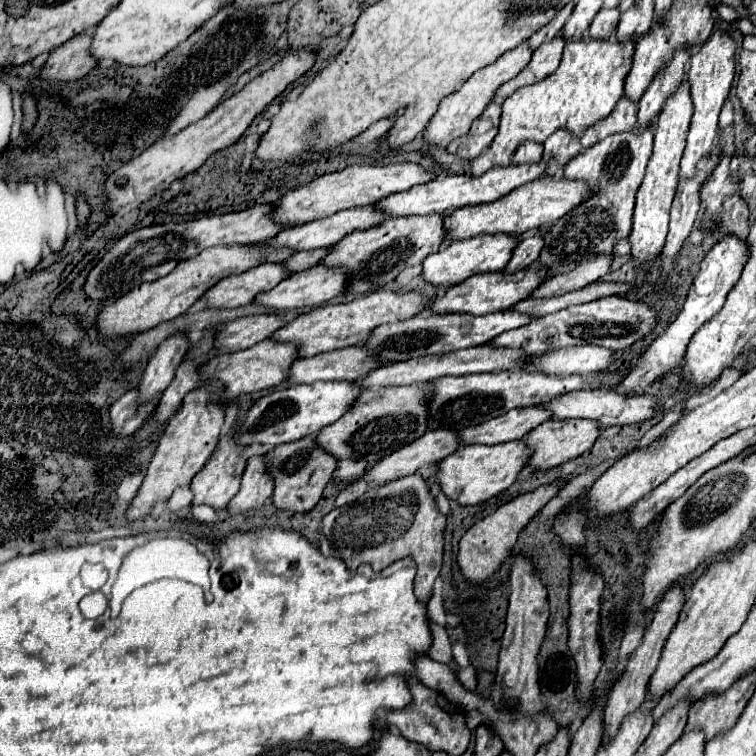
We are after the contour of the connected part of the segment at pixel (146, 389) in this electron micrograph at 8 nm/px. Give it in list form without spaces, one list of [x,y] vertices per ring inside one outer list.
[[[185,332],[171,334],[167,340],[163,340],[157,348],[157,352],[151,356],[143,380],[139,384],[139,398],[141,400],[153,400],[155,396],[161,396],[163,390],[173,380],[173,374],[177,366],[181,364],[185,352],[189,350],[189,338]]]

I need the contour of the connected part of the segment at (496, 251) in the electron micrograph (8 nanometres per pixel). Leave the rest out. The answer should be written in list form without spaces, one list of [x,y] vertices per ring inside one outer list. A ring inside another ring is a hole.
[[[507,234],[477,236],[477,238],[467,238],[467,240],[451,240],[439,252],[435,252],[423,260],[423,276],[427,282],[431,282],[431,284],[437,282],[435,286],[441,286],[447,282],[459,284],[473,274],[503,270],[513,254],[513,246],[517,246],[517,244],[519,244],[519,240],[515,236],[507,236]]]

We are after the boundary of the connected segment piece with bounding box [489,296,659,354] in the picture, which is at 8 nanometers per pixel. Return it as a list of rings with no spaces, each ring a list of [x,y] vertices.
[[[609,296],[597,302],[569,306],[555,314],[541,316],[527,326],[503,332],[489,344],[503,348],[519,348],[525,350],[527,354],[541,354],[545,350],[557,350],[561,346],[585,346],[585,344],[595,344],[609,350],[625,350],[633,346],[637,340],[645,338],[649,332],[653,332],[657,322],[659,322],[657,310],[651,304],[621,296]]]

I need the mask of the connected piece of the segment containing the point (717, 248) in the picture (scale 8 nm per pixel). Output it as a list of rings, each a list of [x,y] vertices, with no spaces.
[[[729,234],[729,238],[721,238],[703,258],[701,262],[701,270],[695,276],[687,300],[683,304],[683,310],[679,312],[679,316],[675,318],[675,322],[671,322],[671,326],[647,348],[645,354],[641,354],[637,358],[637,362],[633,362],[633,370],[627,374],[627,378],[623,380],[623,384],[619,384],[615,388],[615,392],[623,394],[623,396],[631,396],[631,394],[645,394],[649,390],[649,384],[653,380],[657,380],[661,374],[671,372],[673,368],[679,366],[681,358],[685,356],[685,348],[691,340],[691,336],[713,316],[717,314],[717,310],[721,310],[727,292],[731,290],[731,286],[737,282],[739,274],[741,274],[741,266],[745,266],[745,258],[749,258],[749,248],[747,248],[747,240],[743,238],[733,238],[733,234]]]

